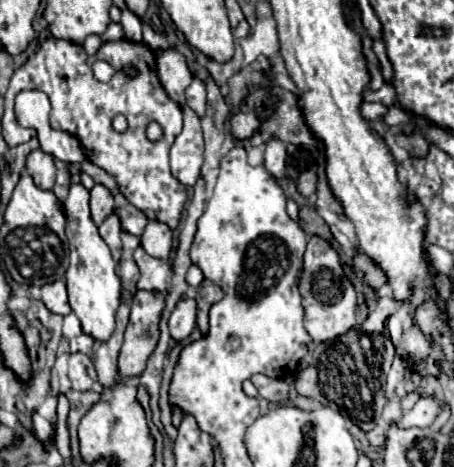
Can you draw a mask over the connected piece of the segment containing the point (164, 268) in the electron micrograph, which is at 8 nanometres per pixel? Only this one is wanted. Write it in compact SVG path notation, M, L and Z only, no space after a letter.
M142 247L134 251L134 259L140 267L140 281L138 289L148 289L148 291L164 291L170 285L172 279L172 267L168 261L150 257Z

